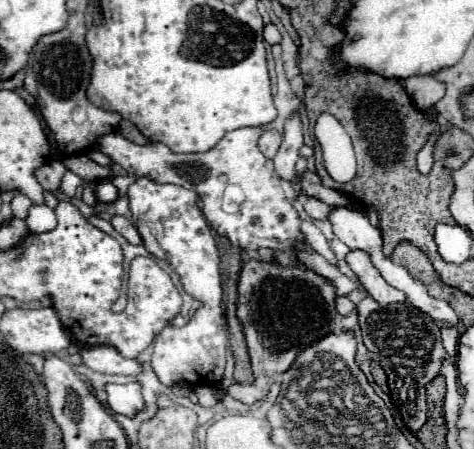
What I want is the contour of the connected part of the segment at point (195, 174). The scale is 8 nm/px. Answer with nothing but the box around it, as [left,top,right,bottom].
[95,127,305,253]

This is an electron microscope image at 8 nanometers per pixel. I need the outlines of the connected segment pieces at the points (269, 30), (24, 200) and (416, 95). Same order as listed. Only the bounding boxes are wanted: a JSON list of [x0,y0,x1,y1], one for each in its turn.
[[263,23,281,45],[11,193,31,219],[403,75,445,109]]

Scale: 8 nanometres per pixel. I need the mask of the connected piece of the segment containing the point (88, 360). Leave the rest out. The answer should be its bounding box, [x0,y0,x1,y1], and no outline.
[81,345,143,377]

